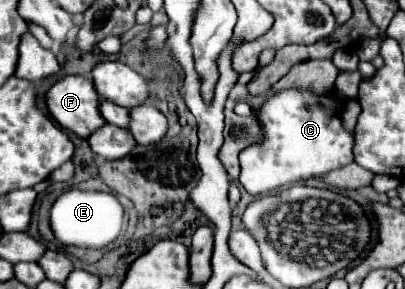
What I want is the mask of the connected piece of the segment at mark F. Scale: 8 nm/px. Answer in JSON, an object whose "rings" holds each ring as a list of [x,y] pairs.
{"rings":[[[61,77],[47,89],[45,103],[51,117],[65,131],[75,133],[77,137],[85,139],[89,133],[105,123],[99,113],[99,95],[87,77]]]}

